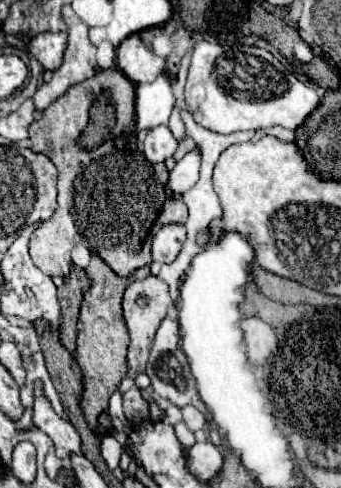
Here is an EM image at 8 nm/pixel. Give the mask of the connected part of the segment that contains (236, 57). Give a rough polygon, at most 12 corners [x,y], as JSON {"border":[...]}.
{"border":[[198,41],[184,103],[214,133],[296,129],[320,103],[272,53]]}

